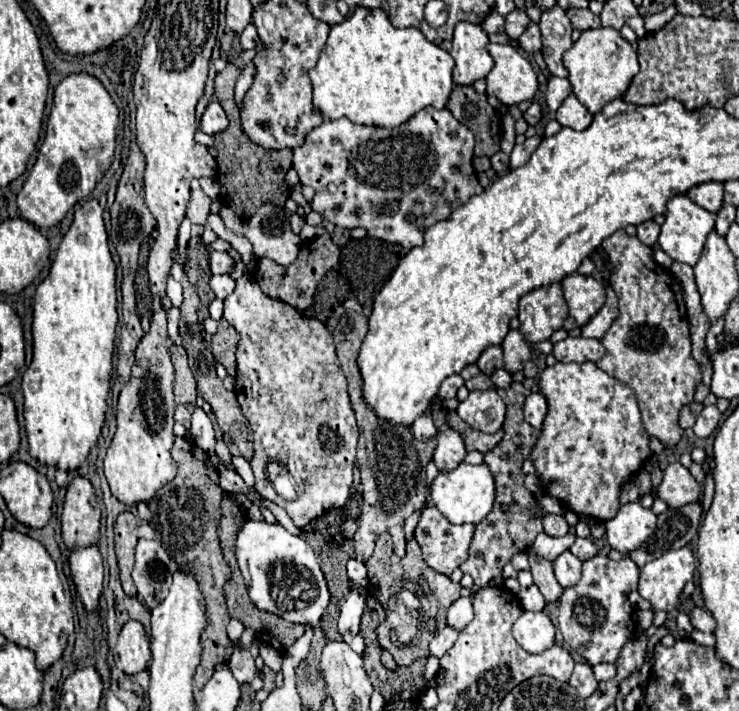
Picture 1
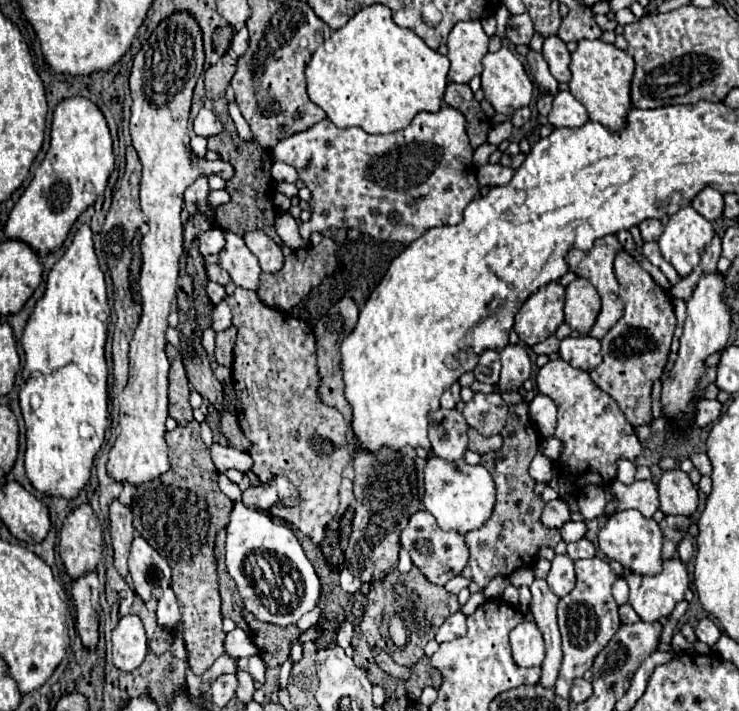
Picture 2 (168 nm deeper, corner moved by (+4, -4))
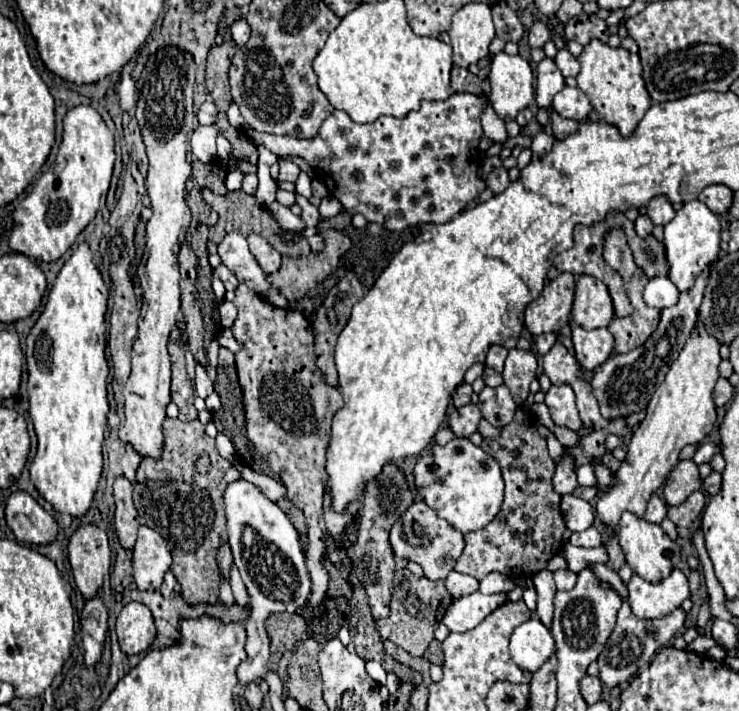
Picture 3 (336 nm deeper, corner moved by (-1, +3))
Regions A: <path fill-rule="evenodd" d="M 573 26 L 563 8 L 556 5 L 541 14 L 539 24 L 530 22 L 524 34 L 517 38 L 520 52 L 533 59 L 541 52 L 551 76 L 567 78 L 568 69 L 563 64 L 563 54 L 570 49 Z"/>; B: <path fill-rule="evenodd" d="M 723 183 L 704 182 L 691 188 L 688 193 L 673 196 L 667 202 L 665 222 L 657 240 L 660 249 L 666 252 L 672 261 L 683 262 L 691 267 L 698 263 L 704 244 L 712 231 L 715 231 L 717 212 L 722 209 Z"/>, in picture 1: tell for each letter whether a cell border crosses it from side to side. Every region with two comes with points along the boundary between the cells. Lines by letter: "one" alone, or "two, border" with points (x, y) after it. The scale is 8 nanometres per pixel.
A: two, border (539, 24), (538, 28), (542, 43), (541, 51)
B: two, border (684, 195), (687, 195), (709, 211), (716, 213)

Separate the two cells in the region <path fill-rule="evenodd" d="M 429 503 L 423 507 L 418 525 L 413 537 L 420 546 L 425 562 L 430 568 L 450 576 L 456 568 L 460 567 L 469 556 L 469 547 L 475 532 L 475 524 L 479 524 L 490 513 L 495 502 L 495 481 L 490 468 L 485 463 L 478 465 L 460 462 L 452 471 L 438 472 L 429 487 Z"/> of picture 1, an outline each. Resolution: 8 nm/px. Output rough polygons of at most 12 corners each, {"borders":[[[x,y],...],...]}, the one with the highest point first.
{"borders":[[[485,463],[438,472],[429,503],[452,524],[479,524],[495,502]],[[422,509],[413,537],[428,566],[449,577],[467,560],[475,525]]]}

